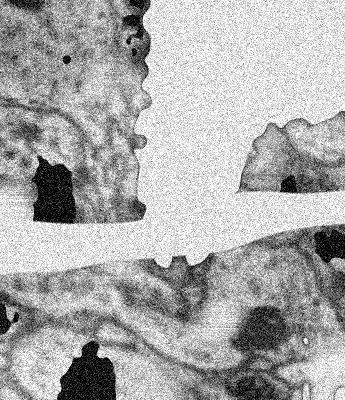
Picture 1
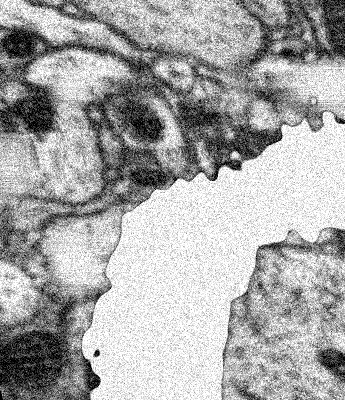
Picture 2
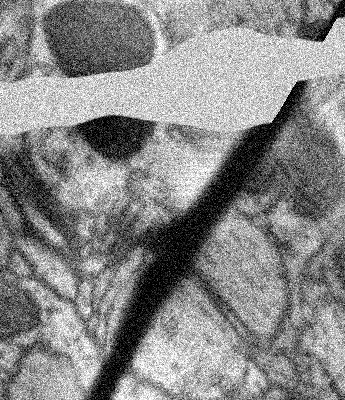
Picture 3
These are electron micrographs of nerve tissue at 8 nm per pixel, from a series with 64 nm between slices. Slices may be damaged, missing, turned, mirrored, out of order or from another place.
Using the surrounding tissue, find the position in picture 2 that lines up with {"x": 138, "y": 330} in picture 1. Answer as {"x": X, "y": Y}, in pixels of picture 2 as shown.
{"x": 151, "y": 75}

